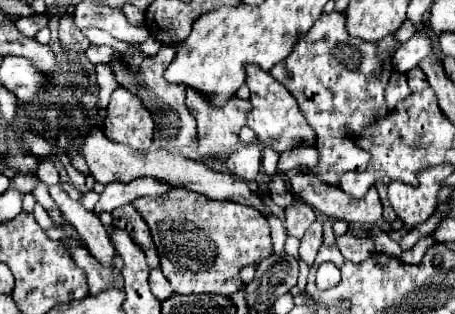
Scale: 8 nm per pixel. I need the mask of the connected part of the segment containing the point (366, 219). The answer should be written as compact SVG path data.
M298 174L290 184L298 198L326 216L364 226L374 226L382 218L382 204L376 188L370 188L364 198L352 198L338 186L324 184L312 174Z

